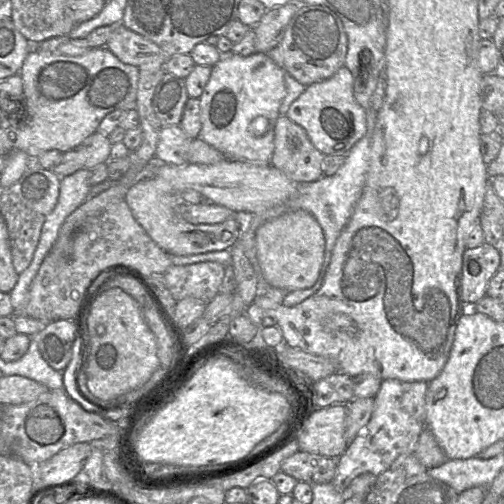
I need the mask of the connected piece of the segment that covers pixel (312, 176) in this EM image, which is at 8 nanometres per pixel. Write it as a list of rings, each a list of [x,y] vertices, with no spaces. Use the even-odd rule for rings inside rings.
[[[280,115],[274,127],[274,152],[271,165],[282,171],[288,178],[297,183],[319,180],[323,176],[322,154],[310,141],[306,131],[285,115]]]

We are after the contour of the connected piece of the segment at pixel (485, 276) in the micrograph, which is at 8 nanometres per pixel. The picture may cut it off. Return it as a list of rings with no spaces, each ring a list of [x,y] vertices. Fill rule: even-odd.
[[[487,243],[464,251],[459,284],[463,304],[472,306],[486,295],[490,279],[501,267],[498,250]]]

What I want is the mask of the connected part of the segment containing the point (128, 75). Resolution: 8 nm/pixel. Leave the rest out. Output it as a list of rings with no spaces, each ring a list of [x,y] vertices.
[[[107,47],[93,48],[80,56],[31,49],[19,75],[23,81],[24,104],[16,104],[13,113],[15,115],[9,122],[11,123],[9,124],[9,137],[13,142],[13,148],[24,151],[31,159],[53,149],[62,153],[73,150],[97,131],[100,122],[107,114],[119,109],[136,108],[139,68],[121,62]]]

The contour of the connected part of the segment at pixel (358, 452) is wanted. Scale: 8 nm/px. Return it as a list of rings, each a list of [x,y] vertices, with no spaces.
[[[382,381],[374,397],[374,409],[369,422],[360,429],[344,453],[336,459],[336,473],[331,483],[339,492],[347,494],[347,488],[357,476],[364,473],[378,476],[386,471],[397,457],[414,452],[419,435],[425,426],[427,388],[428,382],[425,381]]]

